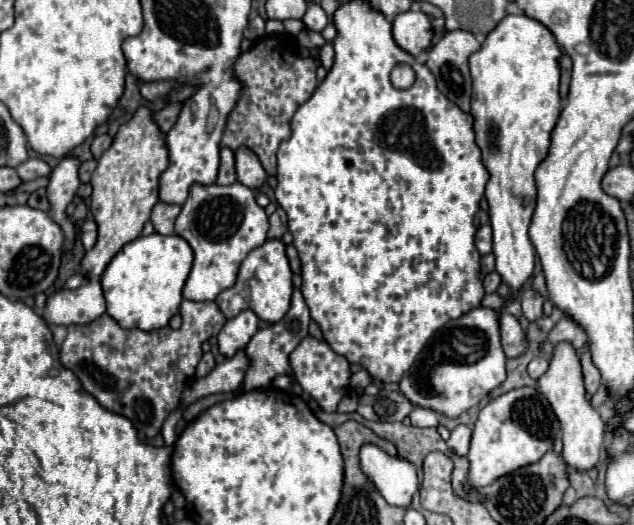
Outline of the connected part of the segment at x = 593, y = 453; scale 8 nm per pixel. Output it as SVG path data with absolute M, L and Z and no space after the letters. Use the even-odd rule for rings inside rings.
M558 343L558 351L554 351L548 371L538 379L538 391L550 401L554 415L562 427L562 443L564 443L562 459L564 459L564 463L582 473L596 467L596 463L600 459L602 443L606 439L606 423L602 421L598 411L586 399L580 359L576 355L576 349L570 347L570 343Z

